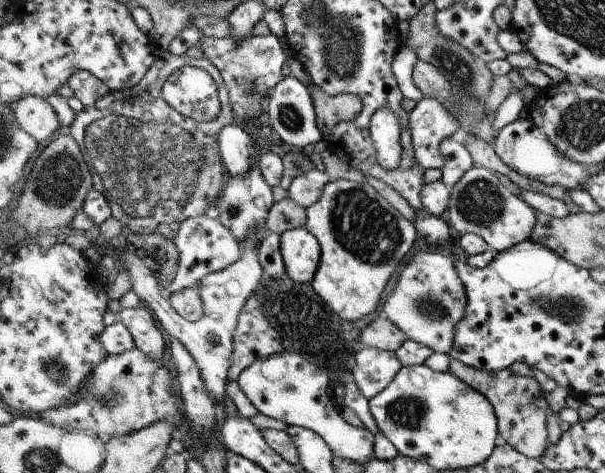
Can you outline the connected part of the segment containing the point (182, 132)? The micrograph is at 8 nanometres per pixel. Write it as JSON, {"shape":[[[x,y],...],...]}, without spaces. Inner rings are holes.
{"shape":[[[171,51],[164,52],[162,59],[154,63],[153,69],[143,79],[141,87],[134,90],[112,91],[97,104],[78,112],[71,133],[81,144],[82,151],[86,152],[86,161],[95,179],[95,189],[108,197],[113,216],[137,234],[155,234],[166,223],[183,223],[190,218],[206,216],[211,207],[218,205],[222,186],[228,179],[224,160],[221,158],[220,133],[226,126],[235,123],[229,88],[220,75],[217,64],[210,58],[203,57],[198,63],[198,58],[191,59],[174,55]],[[186,65],[208,65],[208,71],[218,82],[221,110],[217,120],[202,122],[191,119],[190,116],[178,113],[162,96],[168,79],[177,69]]]}

